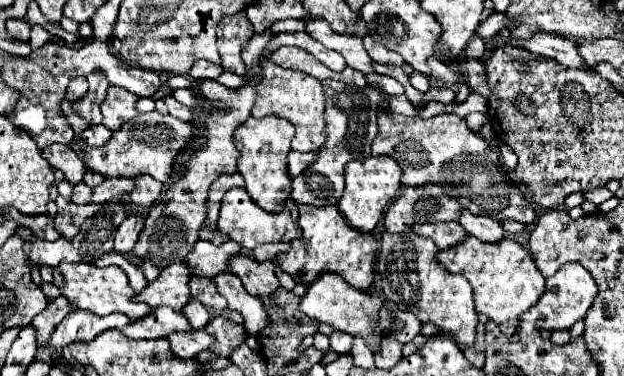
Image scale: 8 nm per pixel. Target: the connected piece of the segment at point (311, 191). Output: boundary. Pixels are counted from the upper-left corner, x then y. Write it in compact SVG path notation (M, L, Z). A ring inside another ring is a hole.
M336 79L322 81L324 95L326 95L326 145L322 145L316 153L314 163L304 169L294 181L292 181L292 199L296 203L308 203L308 205L336 205L344 193L344 165L354 159L366 159L370 157L370 145L374 135L378 133L376 125L376 95L378 89L366 85L362 89L346 85Z

